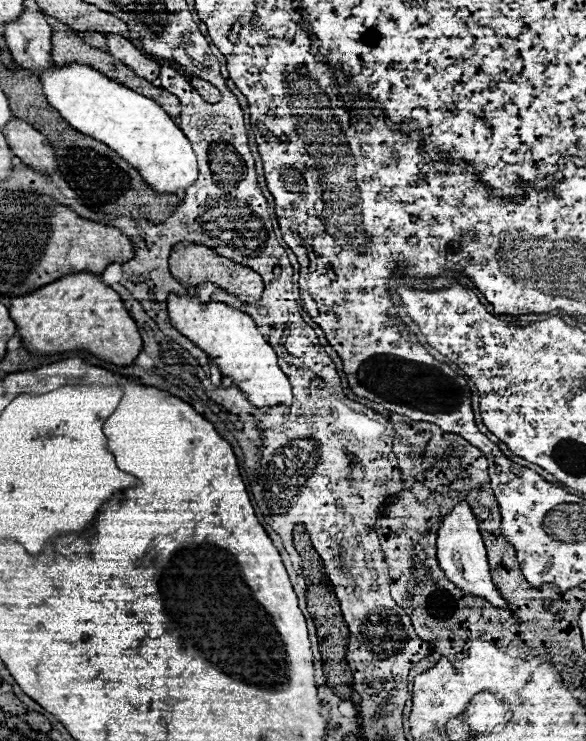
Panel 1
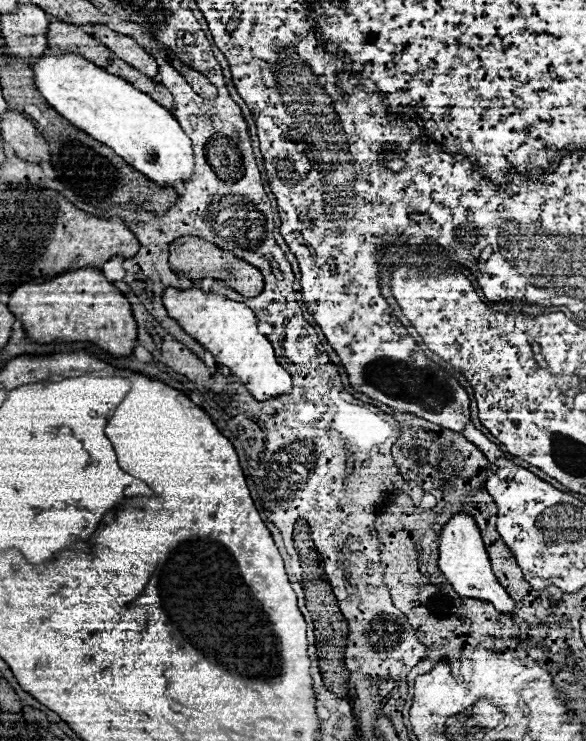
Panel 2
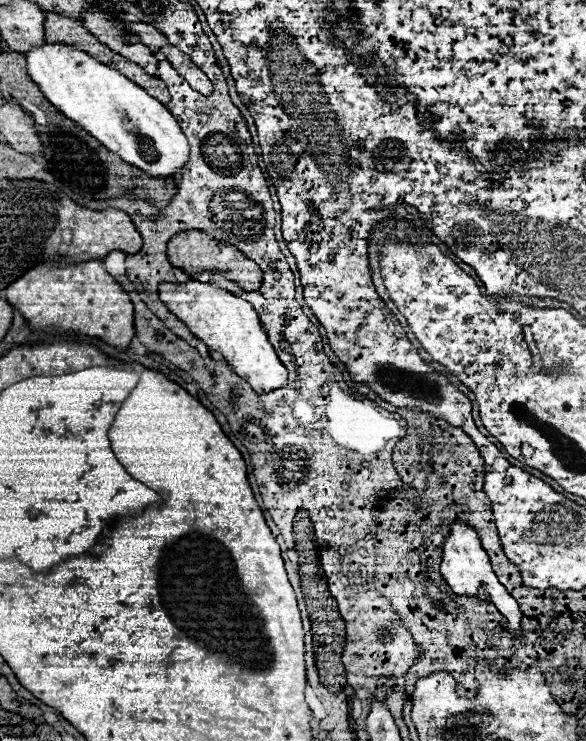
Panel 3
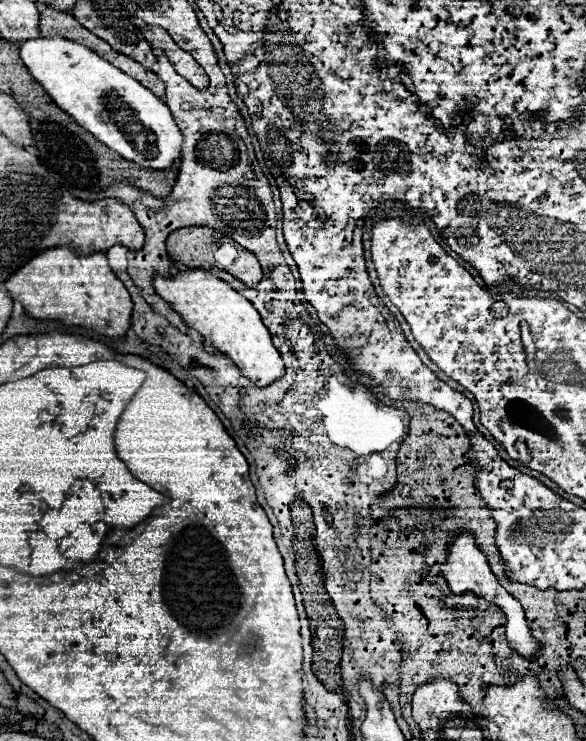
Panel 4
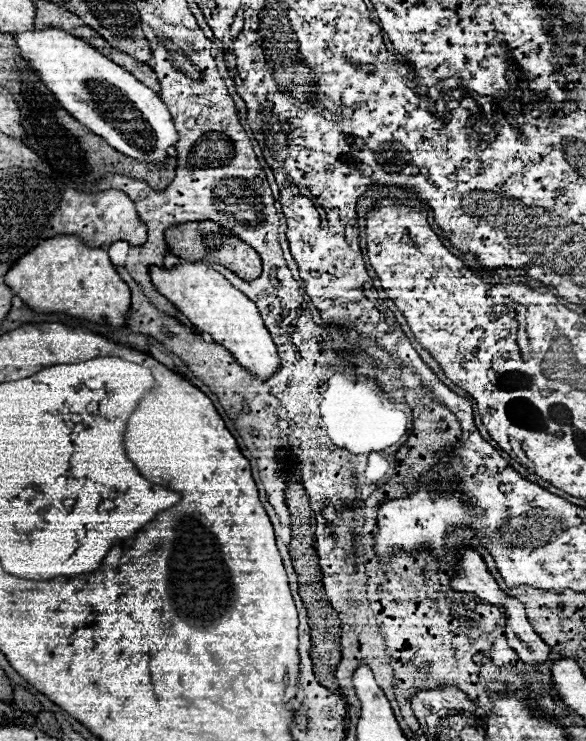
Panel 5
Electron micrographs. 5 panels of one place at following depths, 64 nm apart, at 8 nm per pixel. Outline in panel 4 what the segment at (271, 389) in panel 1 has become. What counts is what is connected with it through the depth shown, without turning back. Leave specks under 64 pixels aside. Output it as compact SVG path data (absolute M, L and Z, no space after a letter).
M188 268L170 278L154 276L154 288L190 328L208 338L214 348L220 348L220 352L240 368L242 376L256 382L256 386L268 386L284 376L284 362L276 360L278 354L272 344L272 336L262 324L260 314L250 300L230 288L224 280L204 268Z

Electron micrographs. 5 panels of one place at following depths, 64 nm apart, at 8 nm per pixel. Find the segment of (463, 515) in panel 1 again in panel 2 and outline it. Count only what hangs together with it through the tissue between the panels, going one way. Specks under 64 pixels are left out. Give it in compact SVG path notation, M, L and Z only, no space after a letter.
M460 510L444 528L440 534L440 558L438 558L438 566L442 570L442 574L446 576L446 580L452 584L452 588L464 596L464 598L476 598L476 600L486 600L492 602L496 606L496 610L504 612L504 614L512 614L514 612L514 602L512 598L506 594L506 590L500 586L500 582L496 580L496 576L490 570L490 560L488 554L484 550L482 538L480 538L480 530L474 524L474 520L468 516L466 510Z

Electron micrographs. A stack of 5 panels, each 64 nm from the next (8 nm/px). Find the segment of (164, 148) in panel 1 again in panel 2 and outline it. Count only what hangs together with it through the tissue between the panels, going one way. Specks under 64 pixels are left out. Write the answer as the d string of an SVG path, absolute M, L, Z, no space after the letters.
M46 50L34 60L32 70L38 90L60 116L112 148L150 180L160 186L176 186L192 176L194 154L190 138L182 132L176 118L148 94L72 52L54 54L52 50Z

